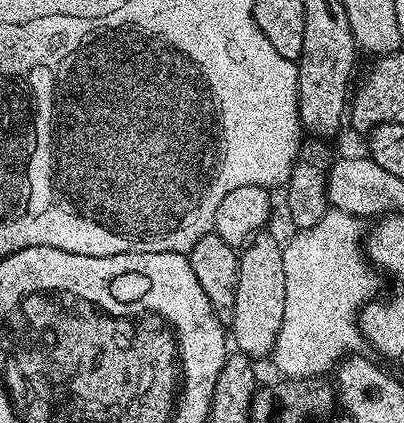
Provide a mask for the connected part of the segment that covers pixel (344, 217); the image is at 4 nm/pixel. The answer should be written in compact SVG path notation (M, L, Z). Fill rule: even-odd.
M328 208L327 214L313 227L298 230L291 242L283 245L285 263L285 319L277 335L273 362L287 379L318 377L334 370L348 355L364 348L365 340L359 331L359 311L376 296L380 274L369 264L364 249L365 225L353 213Z

